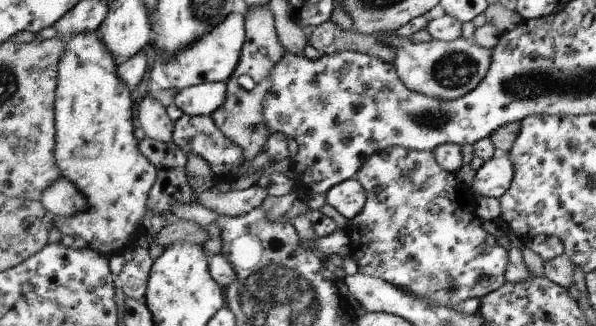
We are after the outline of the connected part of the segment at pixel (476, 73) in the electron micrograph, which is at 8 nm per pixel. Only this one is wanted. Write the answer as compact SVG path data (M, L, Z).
M393 31L384 33L380 41L396 50L393 65L406 88L442 102L458 100L480 86L493 60L492 50L488 50L477 39L466 40L460 37L446 42L433 38L428 42L415 43L411 37L398 36Z

